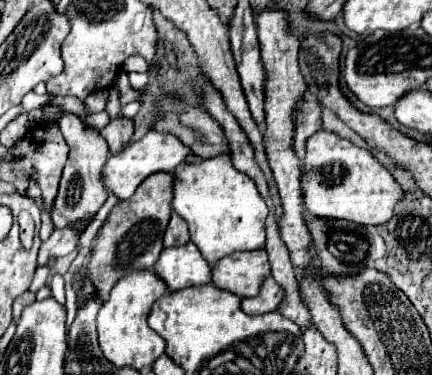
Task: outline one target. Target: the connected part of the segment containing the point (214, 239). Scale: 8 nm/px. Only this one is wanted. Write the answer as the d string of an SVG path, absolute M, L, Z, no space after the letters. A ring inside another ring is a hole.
M216 155L212 159L196 163L196 165L180 163L176 167L174 175L176 175L176 185L174 185L172 209L188 223L190 239L196 243L202 257L210 265L218 263L226 255L232 255L234 251L254 251L254 249L264 247L264 241L266 241L264 223L268 217L268 205L266 205L264 197L260 195L258 187L254 185L254 181L230 163L230 155Z

